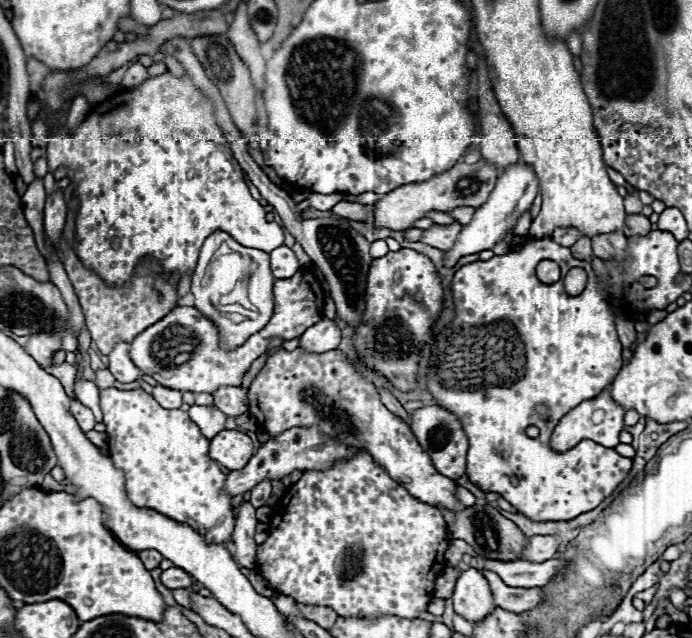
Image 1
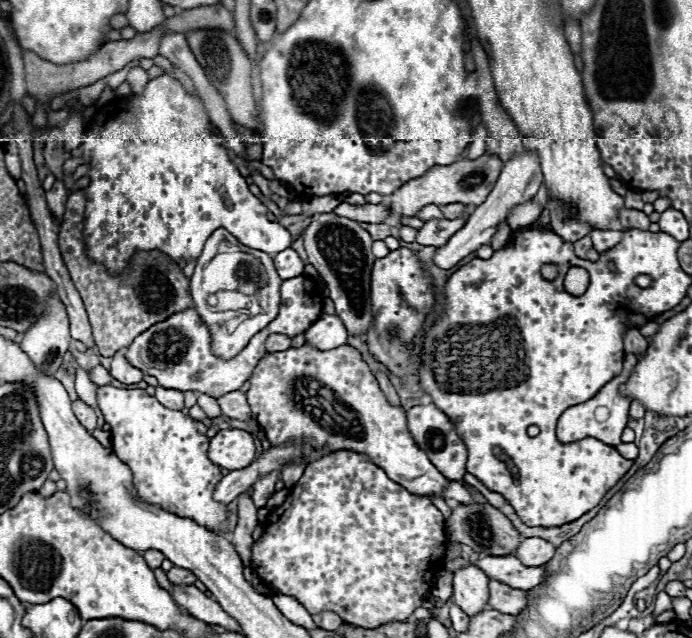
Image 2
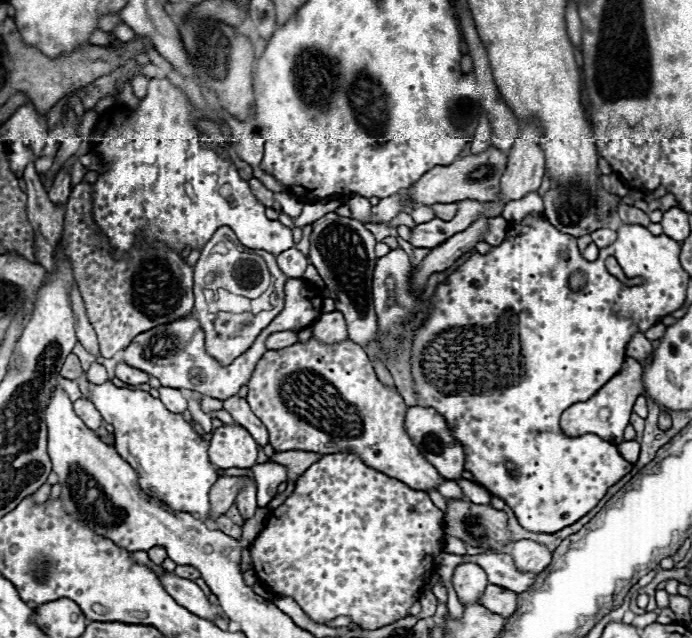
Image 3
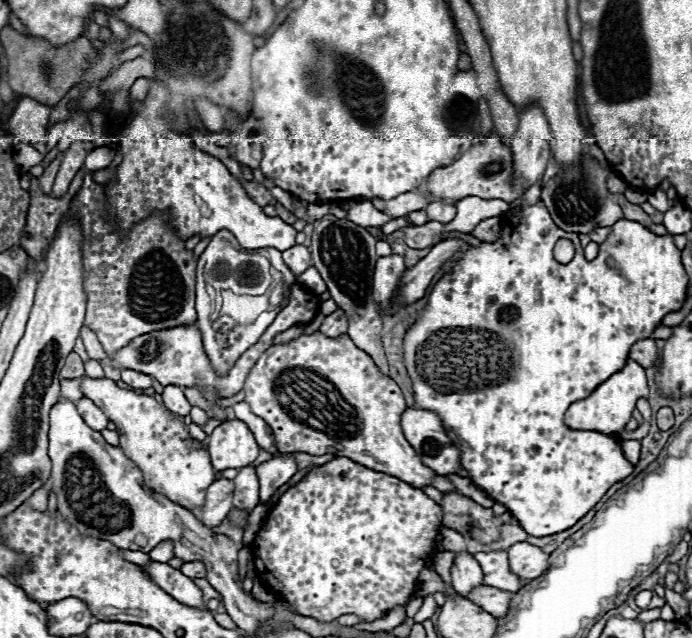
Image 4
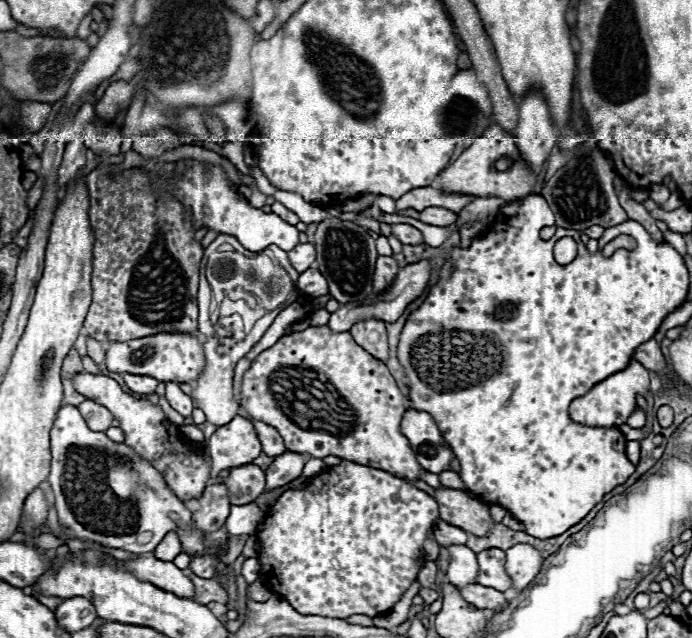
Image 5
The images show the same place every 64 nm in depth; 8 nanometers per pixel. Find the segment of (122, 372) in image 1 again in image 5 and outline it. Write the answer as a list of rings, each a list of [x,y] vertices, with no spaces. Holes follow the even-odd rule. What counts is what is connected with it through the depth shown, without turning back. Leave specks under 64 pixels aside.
[[[124,374],[124,380],[126,380],[126,386],[140,394],[140,396],[148,396],[156,390],[158,386],[158,380],[156,378],[150,378],[150,376],[138,376],[138,374]]]

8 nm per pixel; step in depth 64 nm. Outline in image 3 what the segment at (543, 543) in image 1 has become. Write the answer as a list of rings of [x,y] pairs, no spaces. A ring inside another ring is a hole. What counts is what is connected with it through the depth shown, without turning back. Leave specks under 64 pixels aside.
[[[518,540],[508,548],[508,552],[514,558],[516,568],[520,568],[520,572],[536,572],[536,574],[540,574],[550,564],[552,556],[546,550],[546,546],[532,540]]]

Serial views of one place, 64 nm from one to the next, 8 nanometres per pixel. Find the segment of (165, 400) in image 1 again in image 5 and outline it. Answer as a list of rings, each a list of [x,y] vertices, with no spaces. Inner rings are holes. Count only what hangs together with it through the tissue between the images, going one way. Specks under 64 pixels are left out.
[[[168,382],[166,384],[166,400],[170,402],[170,406],[182,414],[184,418],[190,418],[192,416],[192,410],[194,410],[194,404],[192,404],[192,398],[188,394],[184,394],[176,382]]]

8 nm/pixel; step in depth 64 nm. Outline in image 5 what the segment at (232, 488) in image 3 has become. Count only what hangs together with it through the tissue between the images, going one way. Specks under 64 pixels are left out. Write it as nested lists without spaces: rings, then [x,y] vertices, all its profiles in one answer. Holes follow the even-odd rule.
[[[210,484],[204,490],[204,494],[198,498],[198,502],[200,508],[192,514],[192,522],[196,530],[204,534],[212,534],[220,526],[224,526],[230,514],[230,498],[224,484]]]

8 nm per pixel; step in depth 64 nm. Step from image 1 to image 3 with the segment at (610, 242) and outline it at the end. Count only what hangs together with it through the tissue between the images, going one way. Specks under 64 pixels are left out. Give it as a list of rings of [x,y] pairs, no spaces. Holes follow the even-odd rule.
[[[600,228],[600,230],[592,232],[590,236],[592,236],[592,240],[594,240],[594,244],[596,244],[598,248],[604,248],[604,246],[608,246],[610,242],[614,242],[616,232],[610,230],[610,228]]]

